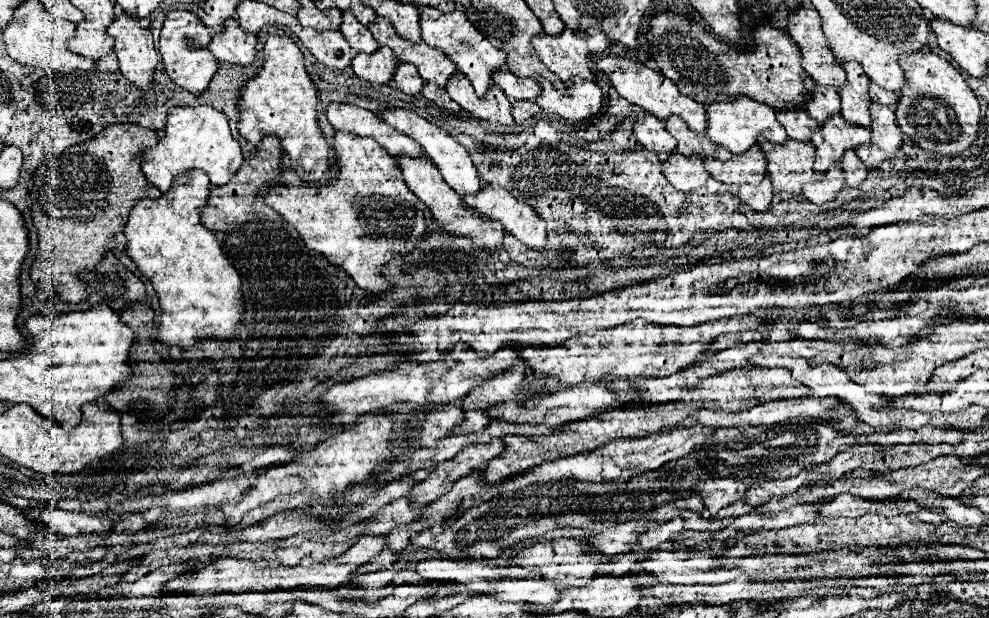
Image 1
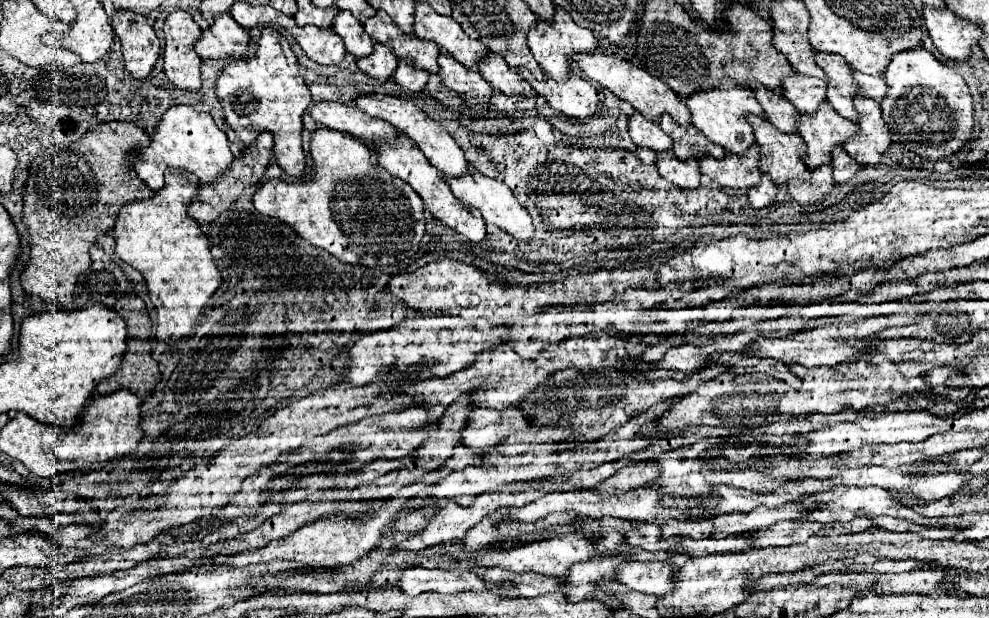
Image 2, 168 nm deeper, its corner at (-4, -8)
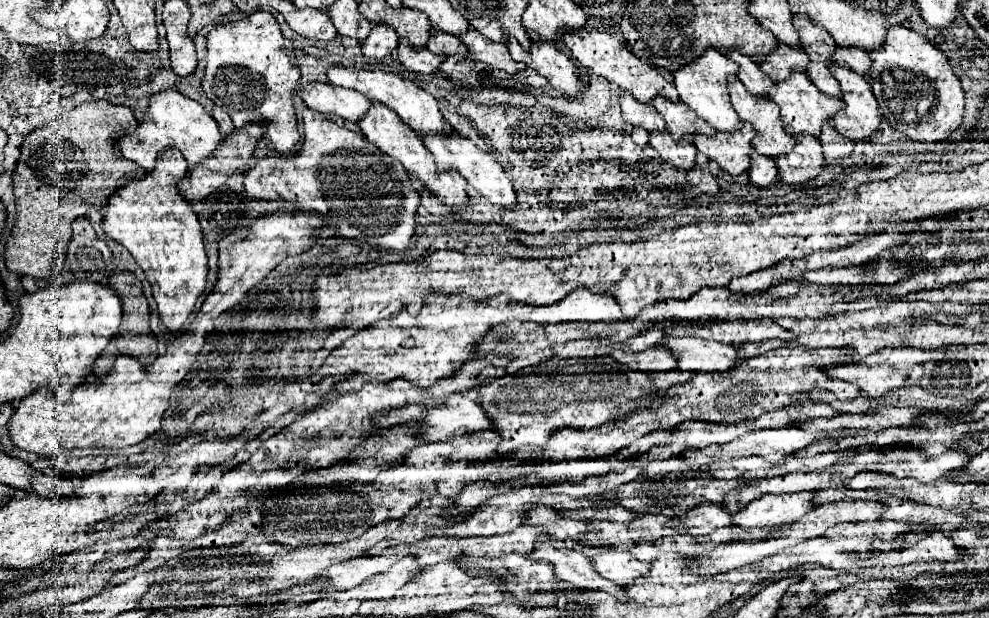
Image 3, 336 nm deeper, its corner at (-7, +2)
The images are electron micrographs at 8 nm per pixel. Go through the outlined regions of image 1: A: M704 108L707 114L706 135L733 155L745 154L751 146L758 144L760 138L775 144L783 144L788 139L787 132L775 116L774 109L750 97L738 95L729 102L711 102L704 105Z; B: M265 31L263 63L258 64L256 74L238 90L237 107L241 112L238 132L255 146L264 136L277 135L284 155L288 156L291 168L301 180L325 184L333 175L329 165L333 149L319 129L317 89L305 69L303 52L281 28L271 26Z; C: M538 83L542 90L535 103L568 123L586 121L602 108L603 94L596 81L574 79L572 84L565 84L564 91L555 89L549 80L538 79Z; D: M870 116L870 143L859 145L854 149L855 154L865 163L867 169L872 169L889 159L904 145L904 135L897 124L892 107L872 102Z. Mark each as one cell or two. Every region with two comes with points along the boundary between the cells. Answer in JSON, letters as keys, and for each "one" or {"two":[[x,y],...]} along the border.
{"A":"one","B":"one","C":"one","D":"one"}

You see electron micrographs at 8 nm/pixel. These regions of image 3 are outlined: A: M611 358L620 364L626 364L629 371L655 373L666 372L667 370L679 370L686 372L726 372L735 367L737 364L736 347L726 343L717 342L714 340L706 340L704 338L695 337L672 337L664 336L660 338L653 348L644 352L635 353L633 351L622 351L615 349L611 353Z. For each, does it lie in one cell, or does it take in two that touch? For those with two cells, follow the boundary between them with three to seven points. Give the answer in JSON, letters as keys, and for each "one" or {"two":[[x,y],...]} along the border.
{"A":{"two":[[654,347],[664,347],[671,354],[676,362],[675,369]]}}

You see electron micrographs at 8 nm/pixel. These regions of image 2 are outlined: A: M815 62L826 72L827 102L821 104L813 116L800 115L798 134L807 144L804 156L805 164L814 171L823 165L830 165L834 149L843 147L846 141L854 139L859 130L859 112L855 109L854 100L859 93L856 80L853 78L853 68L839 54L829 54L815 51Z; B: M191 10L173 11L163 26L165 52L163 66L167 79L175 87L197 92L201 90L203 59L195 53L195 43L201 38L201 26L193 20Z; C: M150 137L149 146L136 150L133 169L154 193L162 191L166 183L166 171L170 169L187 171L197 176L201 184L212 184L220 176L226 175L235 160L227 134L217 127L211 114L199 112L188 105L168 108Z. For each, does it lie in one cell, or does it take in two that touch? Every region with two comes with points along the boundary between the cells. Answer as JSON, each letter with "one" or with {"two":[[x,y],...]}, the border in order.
{"A":{"two":[[827,102],[843,118],[857,123]]},"B":"one","C":"one"}

